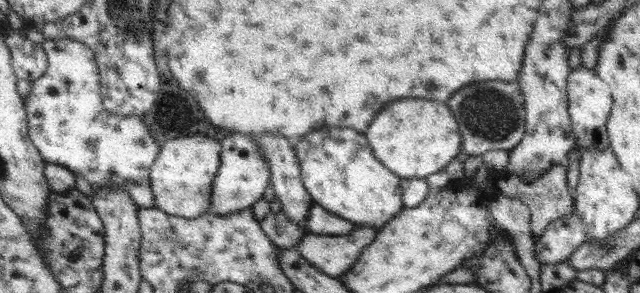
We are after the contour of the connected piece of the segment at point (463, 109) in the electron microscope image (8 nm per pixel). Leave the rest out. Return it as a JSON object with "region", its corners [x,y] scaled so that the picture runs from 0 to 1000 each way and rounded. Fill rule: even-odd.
{"region":[[[742,280],[713,314],[698,348],[720,437],[723,519],[748,532],[767,512],[798,515],[819,481],[825,430],[820,328],[811,280]]]}

